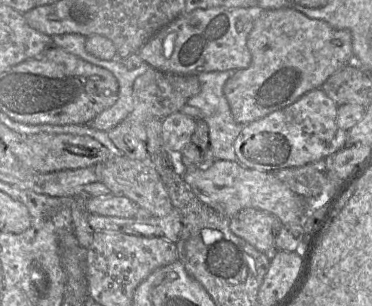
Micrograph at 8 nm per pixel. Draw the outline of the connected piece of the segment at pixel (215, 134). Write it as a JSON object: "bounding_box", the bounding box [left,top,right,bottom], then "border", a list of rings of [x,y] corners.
{"bounding_box":[186,70,245,161],"border":[[[236,70],[199,73],[201,91],[186,105],[199,108],[209,126],[210,145],[216,160],[237,161],[234,143],[245,125],[237,123],[224,95],[224,85]]]}

